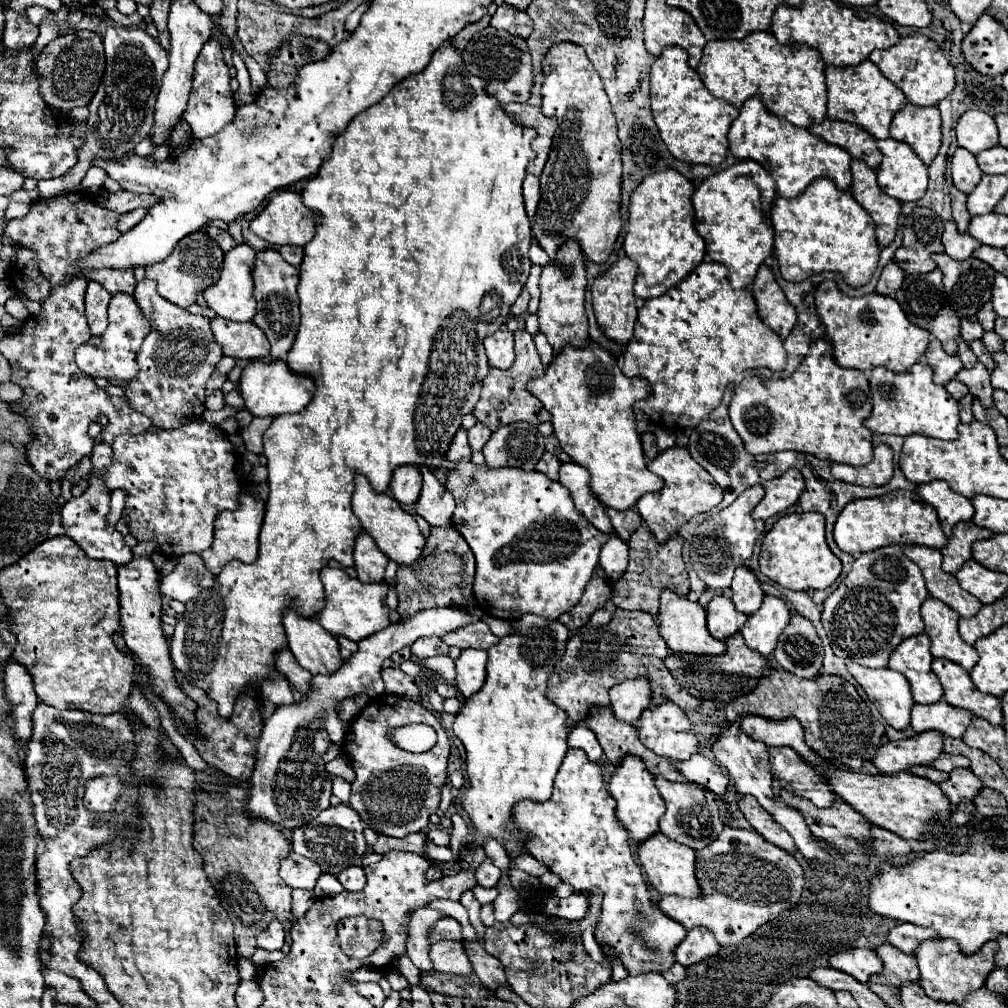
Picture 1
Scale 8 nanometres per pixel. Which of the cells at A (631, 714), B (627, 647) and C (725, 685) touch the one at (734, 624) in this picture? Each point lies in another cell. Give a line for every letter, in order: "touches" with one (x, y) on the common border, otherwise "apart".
A: apart
B: apart
C: touches (731, 635)

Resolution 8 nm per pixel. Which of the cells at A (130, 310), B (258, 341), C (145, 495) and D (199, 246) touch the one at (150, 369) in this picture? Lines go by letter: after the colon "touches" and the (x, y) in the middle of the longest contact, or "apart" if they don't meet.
A: touches (144, 338)
B: touches (215, 339)
C: touches (182, 424)
D: touches (163, 296)

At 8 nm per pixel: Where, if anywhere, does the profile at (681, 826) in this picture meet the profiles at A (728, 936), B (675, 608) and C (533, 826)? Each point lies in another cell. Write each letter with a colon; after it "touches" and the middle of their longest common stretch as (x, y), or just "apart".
A: touches (711, 841)
B: apart
C: apart

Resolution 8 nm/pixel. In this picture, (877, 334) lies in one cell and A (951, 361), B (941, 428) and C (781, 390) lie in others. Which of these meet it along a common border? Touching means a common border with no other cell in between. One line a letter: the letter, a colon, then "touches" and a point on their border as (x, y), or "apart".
A: touches (926, 348)
B: touches (897, 371)
C: touches (835, 360)

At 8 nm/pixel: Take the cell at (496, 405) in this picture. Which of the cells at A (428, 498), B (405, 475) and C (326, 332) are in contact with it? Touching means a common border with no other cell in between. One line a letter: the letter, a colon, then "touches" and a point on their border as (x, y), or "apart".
A: apart
B: apart
C: touches (481, 389)

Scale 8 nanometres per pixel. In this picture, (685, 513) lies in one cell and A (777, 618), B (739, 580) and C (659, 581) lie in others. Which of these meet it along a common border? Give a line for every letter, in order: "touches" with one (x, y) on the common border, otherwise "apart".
A: apart
B: apart
C: touches (655, 537)

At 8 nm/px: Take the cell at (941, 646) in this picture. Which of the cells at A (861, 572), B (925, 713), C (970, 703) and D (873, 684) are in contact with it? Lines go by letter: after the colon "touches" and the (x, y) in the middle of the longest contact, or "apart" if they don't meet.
A: touches (921, 615)
B: apart
C: touches (953, 662)
D: apart

